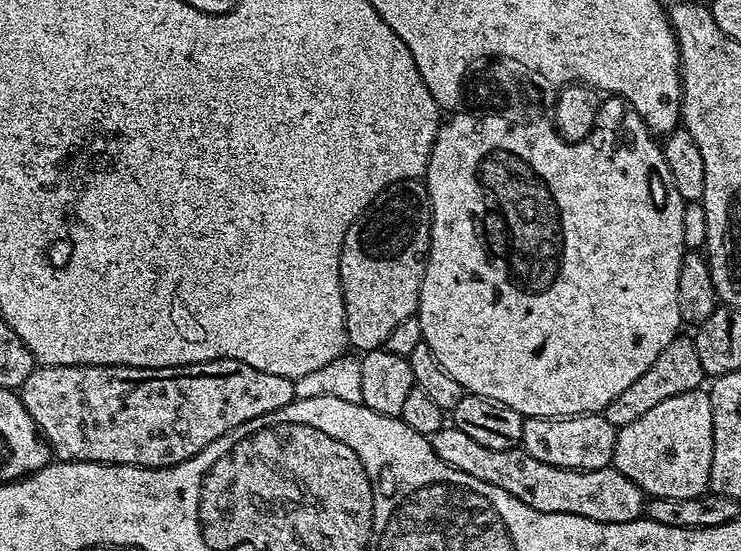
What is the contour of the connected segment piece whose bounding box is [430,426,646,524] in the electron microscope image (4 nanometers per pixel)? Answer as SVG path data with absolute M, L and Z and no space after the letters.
M455 426L438 430L430 439L434 454L438 454L438 458L442 458L446 466L454 466L454 470L462 470L462 474L478 478L478 482L490 482L490 486L498 486L498 490L514 494L518 502L526 502L526 506L539 512L578 514L582 518L607 524L621 524L644 516L644 491L614 466L589 472L550 466L546 462L538 462L538 458L525 452L523 447L490 450L490 446L481 446Z

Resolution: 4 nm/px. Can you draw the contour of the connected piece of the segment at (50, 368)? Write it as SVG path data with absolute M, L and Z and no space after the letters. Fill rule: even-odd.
M211 360L205 364L187 364L181 368L132 368L129 364L46 364L33 368L30 378L26 378L24 385L19 388L18 395L22 406L26 406L26 414L34 418L36 429L47 440L48 447L52 449L57 461L129 464L135 468L169 468L194 458L216 440L224 440L248 420L262 418L262 414L280 412L282 406L291 404L296 399L296 385L290 378L282 378L278 372L266 374L266 370L254 370L254 366L246 366L246 362L237 360Z

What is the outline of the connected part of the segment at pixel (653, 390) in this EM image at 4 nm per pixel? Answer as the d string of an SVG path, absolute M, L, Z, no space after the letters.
M676 335L670 342L670 346L666 346L666 350L662 350L662 354L658 354L658 358L654 358L654 362L648 367L646 374L642 374L637 380L630 382L630 386L626 386L626 390L622 390L622 394L618 394L618 398L614 398L605 406L602 414L618 430L630 426L630 422L634 422L634 418L642 418L642 414L646 414L646 410L654 410L654 406L658 406L658 402L666 402L666 398L674 398L678 394L697 391L703 385L700 383L705 383L706 377L702 370L702 362L698 362L696 341L691 335L684 335Z

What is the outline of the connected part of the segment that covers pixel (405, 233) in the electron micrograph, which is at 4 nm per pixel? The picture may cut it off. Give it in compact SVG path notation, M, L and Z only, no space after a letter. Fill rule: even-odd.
M423 179L386 186L364 215L346 230L340 251L340 285L346 310L346 334L357 353L382 348L394 326L417 315L428 247L432 245L432 203Z

